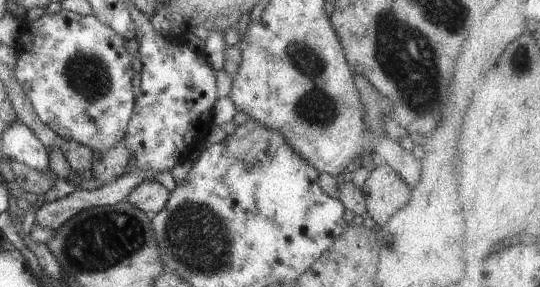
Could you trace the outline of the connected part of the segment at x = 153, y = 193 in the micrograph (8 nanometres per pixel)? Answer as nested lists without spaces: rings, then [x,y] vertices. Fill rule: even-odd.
[[[144,180],[130,192],[126,199],[142,212],[153,215],[166,206],[170,193],[168,188],[158,180]]]

